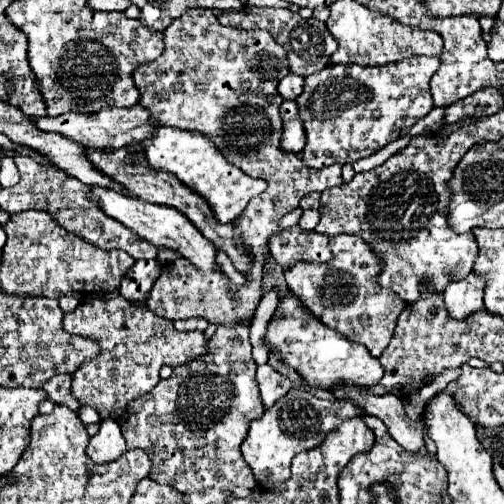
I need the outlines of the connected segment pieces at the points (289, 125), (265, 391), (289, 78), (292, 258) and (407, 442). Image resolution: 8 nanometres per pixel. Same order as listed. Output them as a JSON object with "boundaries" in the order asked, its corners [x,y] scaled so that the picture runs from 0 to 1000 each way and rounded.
{"boundaries":[[[[565,198],[558,206],[558,230],[562,230],[558,294],[573,302],[597,302],[605,290],[605,258],[601,258],[601,238],[593,234],[589,202]]],[[[534,722],[510,730],[510,758],[526,810],[542,806],[554,790],[562,790],[577,774],[577,758],[554,738],[546,738]]],[[[569,147],[558,163],[554,163],[554,187],[562,194],[589,194],[601,179],[601,155],[589,147]]],[[[593,448],[542,464],[534,496],[562,536],[589,520],[653,520],[661,512],[653,472],[633,468],[629,460],[609,460]]],[[[673,766],[665,770],[665,790],[692,790],[712,802],[724,821],[756,829],[780,873],[808,897],[835,901],[835,893],[843,889],[847,845],[839,841],[839,833],[815,833],[800,813],[796,794],[780,786],[740,786],[716,778],[712,766]]]]}

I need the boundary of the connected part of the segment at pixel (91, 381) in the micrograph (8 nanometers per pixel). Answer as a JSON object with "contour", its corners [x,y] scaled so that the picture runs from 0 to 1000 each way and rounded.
{"contour":[[[240,583],[216,595],[161,599],[145,619],[125,627],[125,655],[149,667],[169,667],[200,683],[200,702],[185,714],[169,714],[145,742],[141,782],[165,802],[196,817],[204,833],[232,833],[252,802],[288,778],[296,778],[323,726],[359,726],[415,694],[407,659],[355,659],[343,639],[308,627],[284,603],[260,599]]]}

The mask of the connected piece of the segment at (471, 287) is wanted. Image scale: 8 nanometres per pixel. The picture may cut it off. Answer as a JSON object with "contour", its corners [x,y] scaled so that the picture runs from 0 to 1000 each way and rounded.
{"contour":[[[931,544],[931,552],[895,560],[879,579],[879,599],[895,631],[923,635],[935,623],[950,619],[958,607],[958,571],[962,560],[946,552],[942,544]]]}

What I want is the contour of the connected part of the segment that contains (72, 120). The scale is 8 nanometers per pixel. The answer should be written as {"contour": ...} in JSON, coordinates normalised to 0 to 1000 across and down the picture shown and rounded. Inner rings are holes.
{"contour":[[[260,210],[260,214],[204,214],[196,222],[165,226],[165,222],[129,222],[121,230],[62,230],[62,242],[85,258],[85,262],[113,262],[125,266],[129,274],[161,286],[165,294],[188,294],[188,298],[224,298],[224,294],[244,294],[260,290],[268,282],[280,282],[288,266],[304,266],[312,254],[308,246],[296,246],[296,226],[280,218],[280,210]]]}

